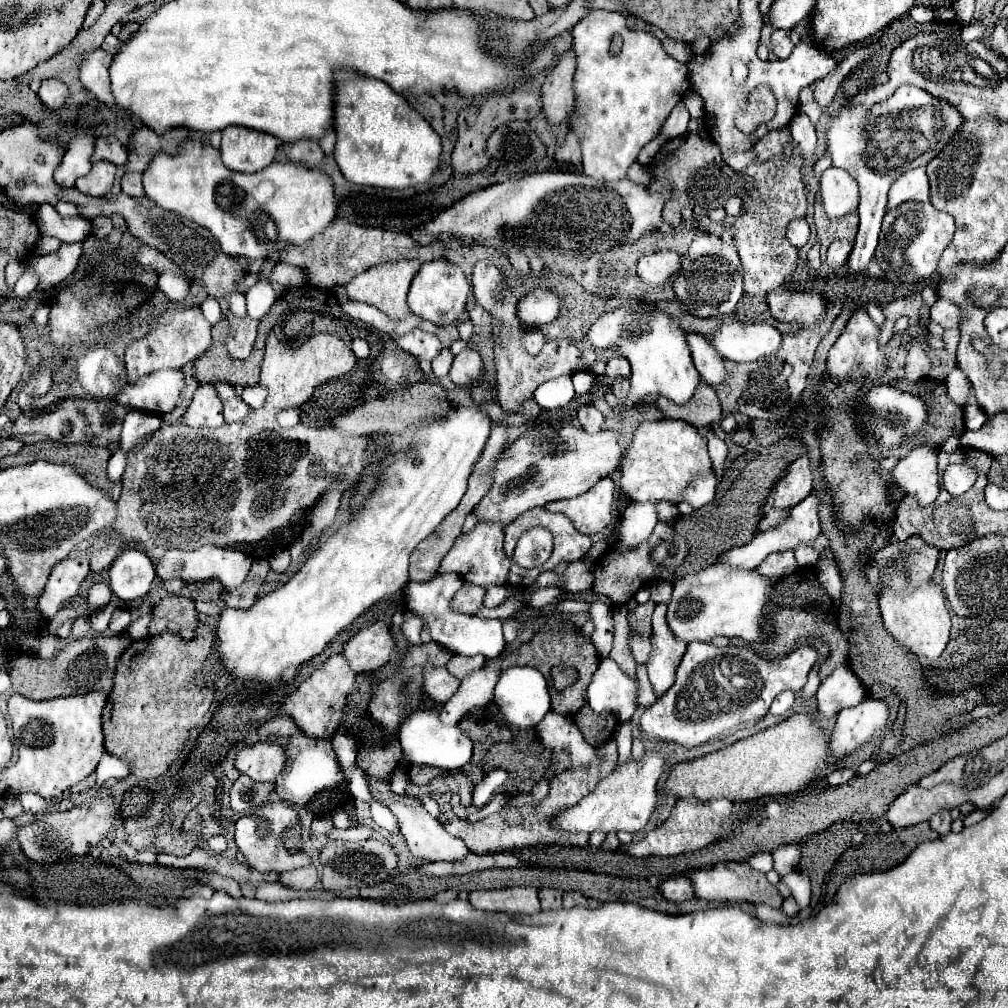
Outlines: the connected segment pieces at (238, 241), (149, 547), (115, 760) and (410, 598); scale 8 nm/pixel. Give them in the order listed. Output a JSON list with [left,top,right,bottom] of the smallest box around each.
[[142,138,336,260],[134,542,166,566],[96,754,132,782],[404,574,504,658]]

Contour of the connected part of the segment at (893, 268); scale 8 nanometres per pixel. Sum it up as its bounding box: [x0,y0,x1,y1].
[876,202,954,282]

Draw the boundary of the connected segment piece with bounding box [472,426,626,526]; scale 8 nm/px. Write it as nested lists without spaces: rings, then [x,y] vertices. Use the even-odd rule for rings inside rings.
[[[564,426],[560,430],[554,428],[536,428],[530,430],[522,436],[518,436],[500,456],[498,462],[494,464],[492,472],[492,486],[488,494],[474,506],[474,514],[480,522],[498,522],[502,526],[508,526],[516,516],[522,512],[534,508],[534,506],[544,506],[546,502],[552,500],[562,500],[562,498],[574,498],[582,492],[586,492],[598,478],[610,476],[614,470],[618,470],[618,462],[622,462],[622,454],[626,452],[626,442],[620,436],[618,430],[600,430],[598,434],[586,434],[582,428],[574,426]]]

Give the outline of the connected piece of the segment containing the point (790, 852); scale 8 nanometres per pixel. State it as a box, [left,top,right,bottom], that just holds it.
[772,844,800,876]

